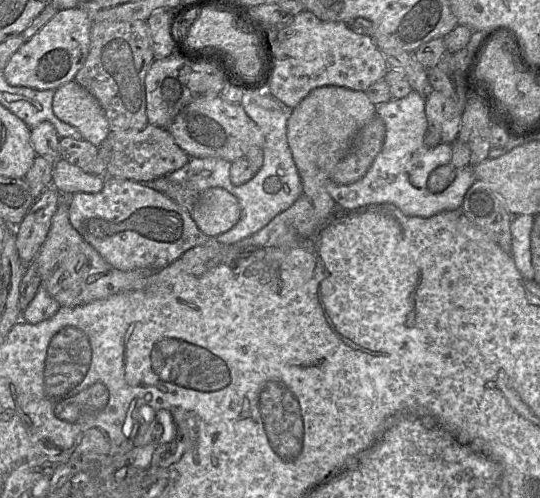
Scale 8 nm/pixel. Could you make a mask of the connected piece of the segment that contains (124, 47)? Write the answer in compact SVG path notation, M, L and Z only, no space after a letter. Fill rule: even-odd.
M147 21L93 22L90 50L75 81L100 103L111 129L144 129L148 123L145 77L155 55Z

